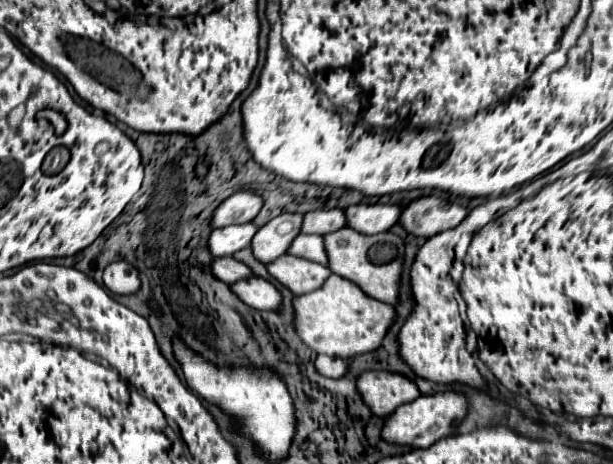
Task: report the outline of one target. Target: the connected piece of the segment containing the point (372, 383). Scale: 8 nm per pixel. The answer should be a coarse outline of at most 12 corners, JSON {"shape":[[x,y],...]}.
{"shape":[[391,371],[357,379],[363,401],[379,417],[421,395],[413,379]]}

